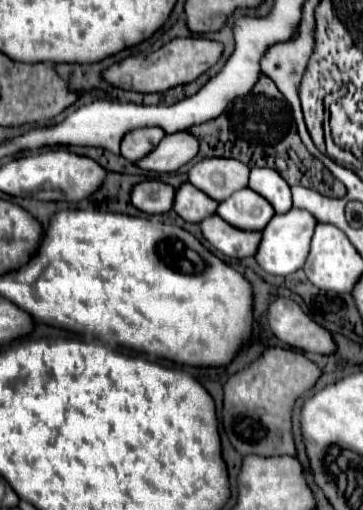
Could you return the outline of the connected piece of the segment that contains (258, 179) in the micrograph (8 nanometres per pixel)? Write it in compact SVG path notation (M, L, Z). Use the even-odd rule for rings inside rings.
M252 168L250 170L250 182L248 186L264 196L276 214L284 214L292 208L292 196L290 196L290 186L286 180L272 168Z

